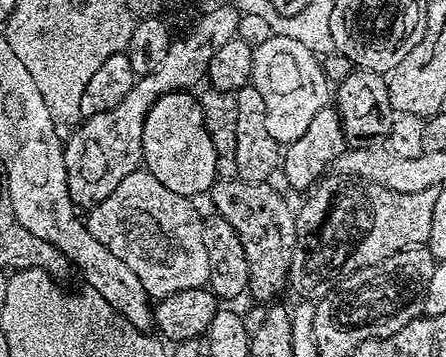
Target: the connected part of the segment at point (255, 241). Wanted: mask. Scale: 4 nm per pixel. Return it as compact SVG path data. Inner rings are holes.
M236 177L215 181L209 191L208 199L214 205L213 213L228 220L244 244L248 258L248 276L250 277L249 297L258 302L270 304L283 289L288 286L290 265L296 248L296 210L286 203L286 198L270 182L243 182Z

